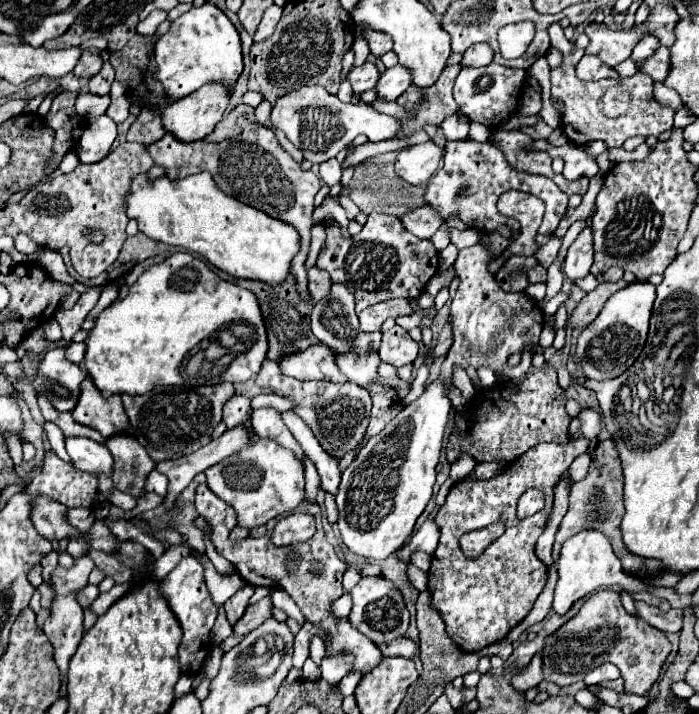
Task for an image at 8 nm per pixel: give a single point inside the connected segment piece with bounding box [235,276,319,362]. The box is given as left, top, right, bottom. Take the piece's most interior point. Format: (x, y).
(286, 314)

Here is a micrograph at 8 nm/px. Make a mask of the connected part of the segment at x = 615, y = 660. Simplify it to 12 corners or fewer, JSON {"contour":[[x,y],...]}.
{"contour":[[617,592],[589,596],[545,638],[543,678],[581,682],[611,662],[647,694],[671,652]]}

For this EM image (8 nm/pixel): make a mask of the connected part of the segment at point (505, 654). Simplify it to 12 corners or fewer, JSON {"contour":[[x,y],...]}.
{"contour":[[507,638],[485,648],[485,656],[511,656],[513,644]]}

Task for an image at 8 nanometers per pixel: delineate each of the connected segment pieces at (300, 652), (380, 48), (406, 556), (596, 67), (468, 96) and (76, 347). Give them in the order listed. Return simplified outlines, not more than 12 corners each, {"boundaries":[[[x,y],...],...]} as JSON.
{"boundaries":[[[310,622],[295,636],[293,667],[302,669],[314,636],[325,638]],[[367,26],[357,32],[369,40],[373,56],[383,56],[393,48],[393,40]],[[433,520],[411,536],[398,551],[406,564],[415,550],[432,556],[439,542],[439,528]],[[583,56],[577,64],[581,80],[617,78],[615,70],[597,56]],[[463,68],[453,86],[459,112],[497,128],[521,96],[525,70]],[[71,342],[66,350],[66,358],[81,364],[85,342]]]}

